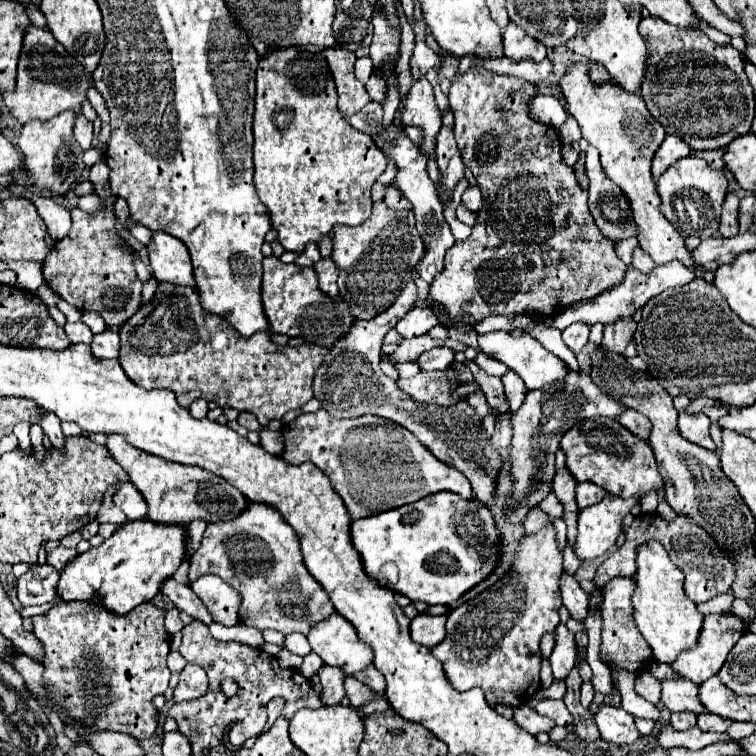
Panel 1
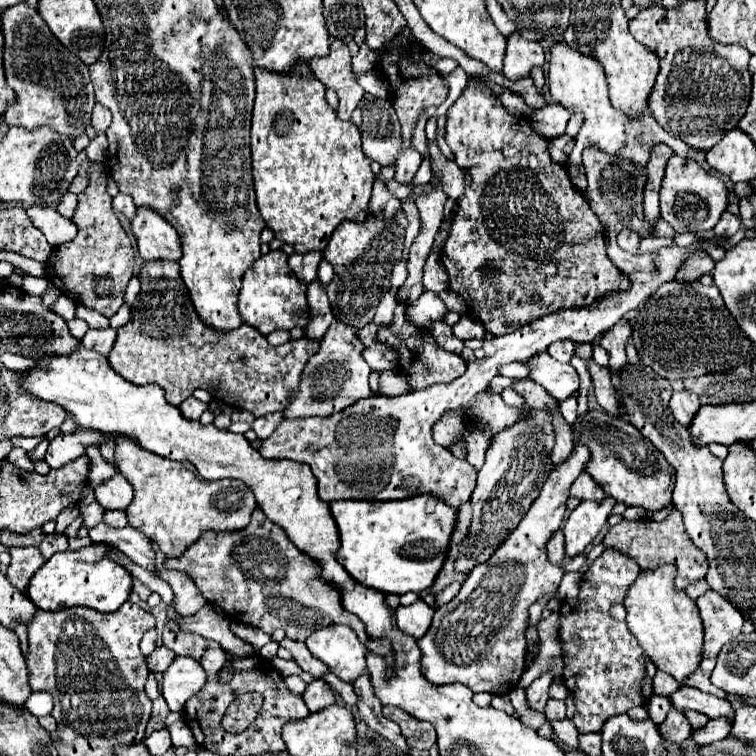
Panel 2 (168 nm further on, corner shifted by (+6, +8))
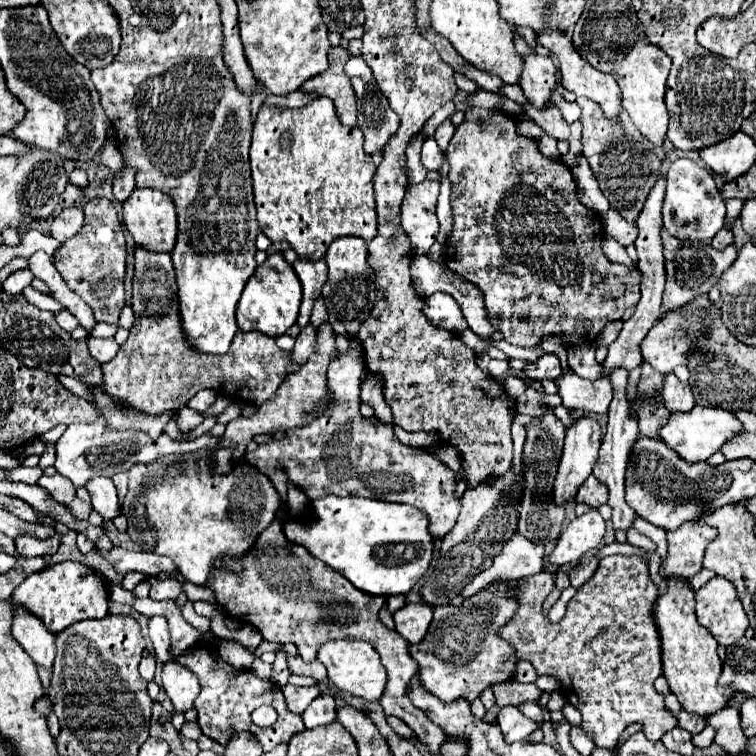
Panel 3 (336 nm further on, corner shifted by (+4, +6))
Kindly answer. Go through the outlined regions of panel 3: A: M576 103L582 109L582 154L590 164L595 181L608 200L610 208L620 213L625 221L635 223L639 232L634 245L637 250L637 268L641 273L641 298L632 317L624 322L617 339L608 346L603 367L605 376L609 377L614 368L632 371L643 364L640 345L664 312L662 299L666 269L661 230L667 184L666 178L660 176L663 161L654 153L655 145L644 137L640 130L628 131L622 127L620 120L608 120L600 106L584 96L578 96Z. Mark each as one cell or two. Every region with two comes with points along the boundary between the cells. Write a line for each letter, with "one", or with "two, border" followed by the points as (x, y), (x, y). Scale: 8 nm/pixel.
A: two, border (659, 175), (645, 198), (635, 222)

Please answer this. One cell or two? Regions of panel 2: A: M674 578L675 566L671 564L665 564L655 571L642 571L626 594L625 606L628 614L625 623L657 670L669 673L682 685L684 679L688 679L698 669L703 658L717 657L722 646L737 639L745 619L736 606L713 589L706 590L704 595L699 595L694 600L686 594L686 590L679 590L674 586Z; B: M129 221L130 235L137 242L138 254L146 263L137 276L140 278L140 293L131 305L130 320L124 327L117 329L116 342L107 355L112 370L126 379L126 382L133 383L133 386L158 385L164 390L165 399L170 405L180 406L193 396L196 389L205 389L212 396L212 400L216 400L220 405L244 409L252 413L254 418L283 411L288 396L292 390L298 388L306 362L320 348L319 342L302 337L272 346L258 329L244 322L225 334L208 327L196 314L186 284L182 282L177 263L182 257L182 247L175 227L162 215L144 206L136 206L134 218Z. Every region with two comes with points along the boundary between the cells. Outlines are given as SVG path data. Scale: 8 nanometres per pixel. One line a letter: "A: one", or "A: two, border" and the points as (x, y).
A: two, border (695, 600), (703, 629), (703, 657)
B: two, border (177, 261), (157, 259), (146, 262)

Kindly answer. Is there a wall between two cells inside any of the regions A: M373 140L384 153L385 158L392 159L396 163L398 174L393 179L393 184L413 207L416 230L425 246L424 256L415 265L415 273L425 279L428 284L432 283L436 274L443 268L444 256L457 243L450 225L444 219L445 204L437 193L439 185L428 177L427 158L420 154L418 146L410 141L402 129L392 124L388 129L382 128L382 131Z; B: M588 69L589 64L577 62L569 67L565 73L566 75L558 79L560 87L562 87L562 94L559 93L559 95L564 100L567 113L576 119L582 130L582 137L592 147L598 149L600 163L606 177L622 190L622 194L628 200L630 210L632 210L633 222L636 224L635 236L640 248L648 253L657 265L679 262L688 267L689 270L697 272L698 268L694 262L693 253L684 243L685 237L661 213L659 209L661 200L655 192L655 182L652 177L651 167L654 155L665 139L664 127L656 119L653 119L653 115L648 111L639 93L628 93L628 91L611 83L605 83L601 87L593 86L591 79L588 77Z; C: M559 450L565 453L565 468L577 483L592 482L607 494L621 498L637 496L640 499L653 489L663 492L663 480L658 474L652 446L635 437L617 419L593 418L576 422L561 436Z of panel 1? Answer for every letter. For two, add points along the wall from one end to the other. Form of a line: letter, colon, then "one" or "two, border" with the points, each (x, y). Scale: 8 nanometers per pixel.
A: one
B: one
C: one

